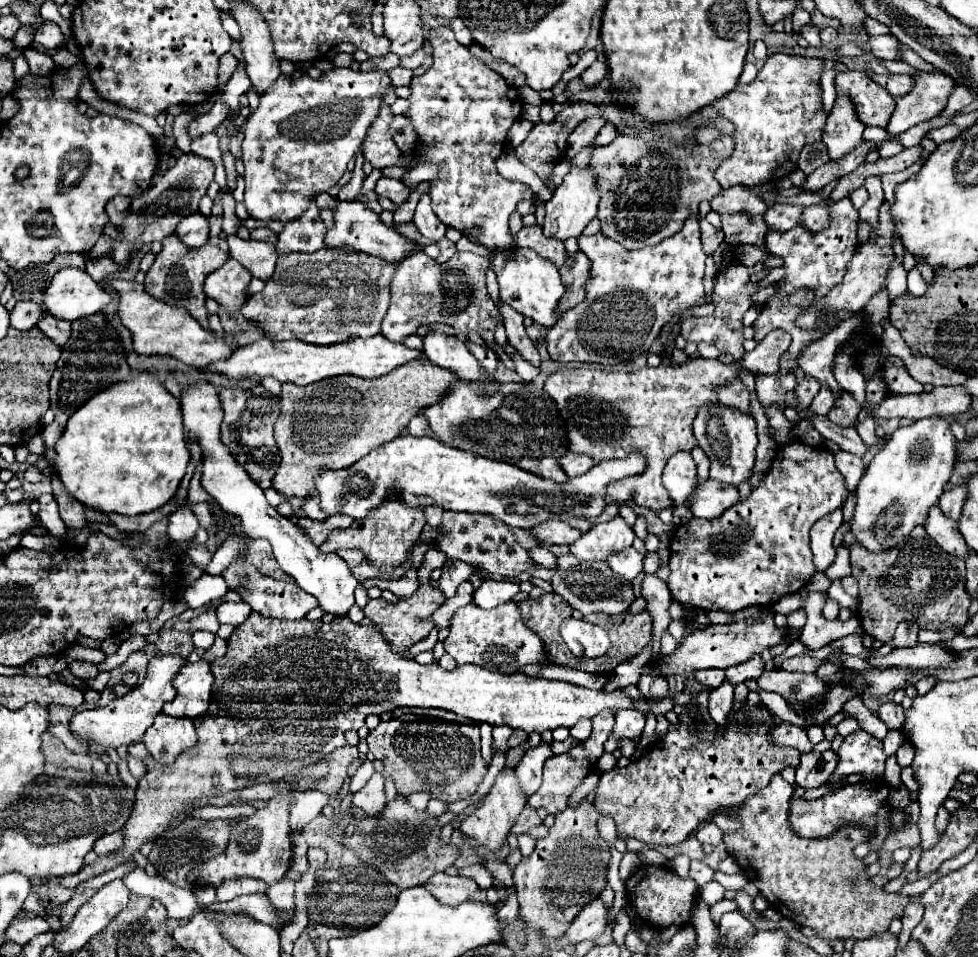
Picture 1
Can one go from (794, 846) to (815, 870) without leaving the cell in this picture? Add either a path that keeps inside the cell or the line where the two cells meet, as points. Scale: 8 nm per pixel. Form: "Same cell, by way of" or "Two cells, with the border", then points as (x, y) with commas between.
Same cell, by way of (802, 859)

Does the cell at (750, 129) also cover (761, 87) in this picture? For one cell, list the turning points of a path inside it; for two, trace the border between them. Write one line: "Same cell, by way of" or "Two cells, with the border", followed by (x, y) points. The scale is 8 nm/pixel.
Same cell, by way of (755, 108)

